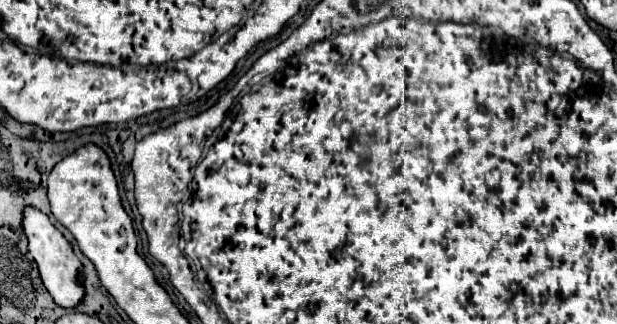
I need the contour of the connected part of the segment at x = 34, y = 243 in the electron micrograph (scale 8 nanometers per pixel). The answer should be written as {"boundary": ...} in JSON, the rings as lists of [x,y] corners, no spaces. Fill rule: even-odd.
{"boundary":[[[34,206],[24,208],[22,228],[24,228],[26,238],[28,238],[28,250],[30,250],[32,258],[34,258],[34,262],[38,264],[40,278],[42,278],[46,290],[50,292],[50,296],[54,298],[54,302],[58,306],[66,306],[66,308],[76,306],[84,296],[82,264],[76,258],[70,242],[62,236],[62,232],[56,226],[52,226],[50,218],[44,212],[40,212],[38,208],[34,208]]]}

